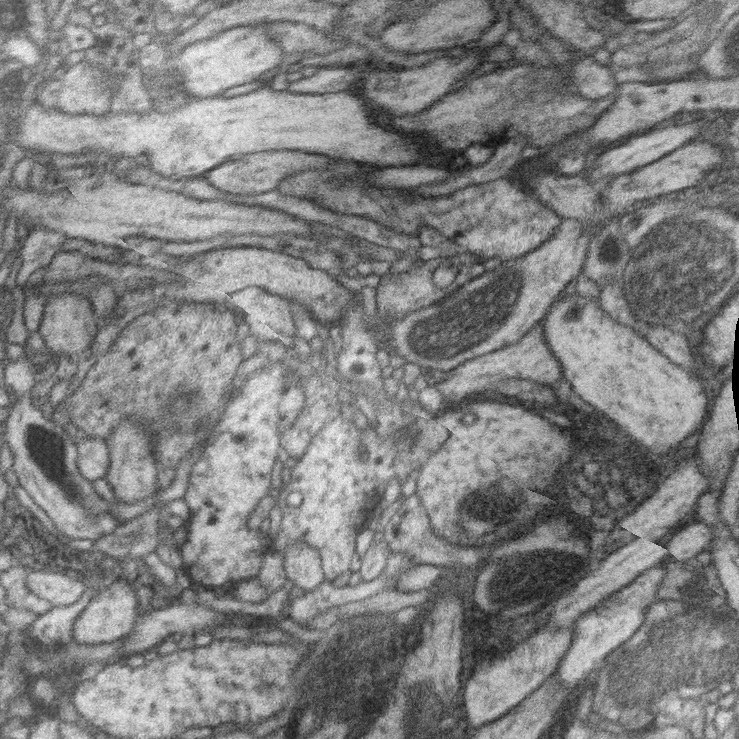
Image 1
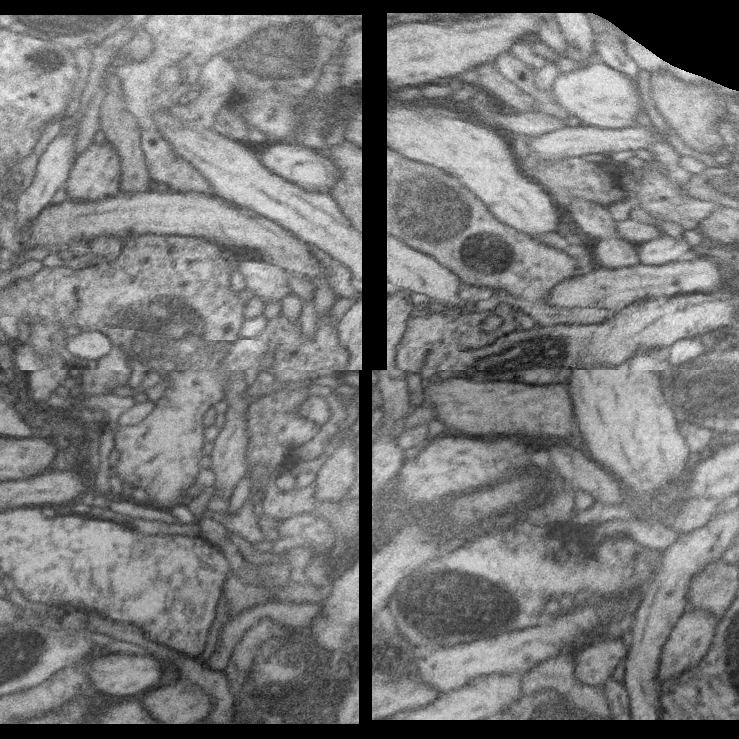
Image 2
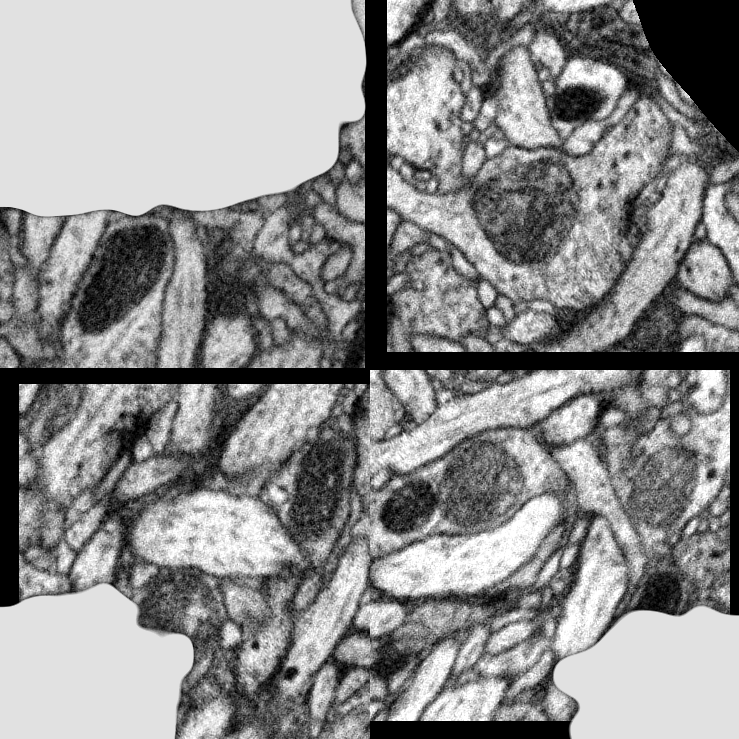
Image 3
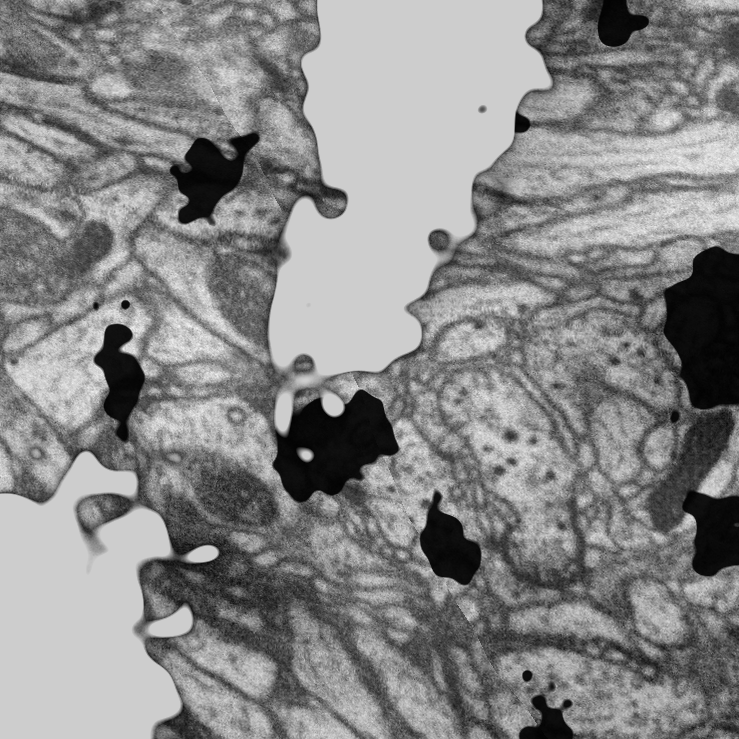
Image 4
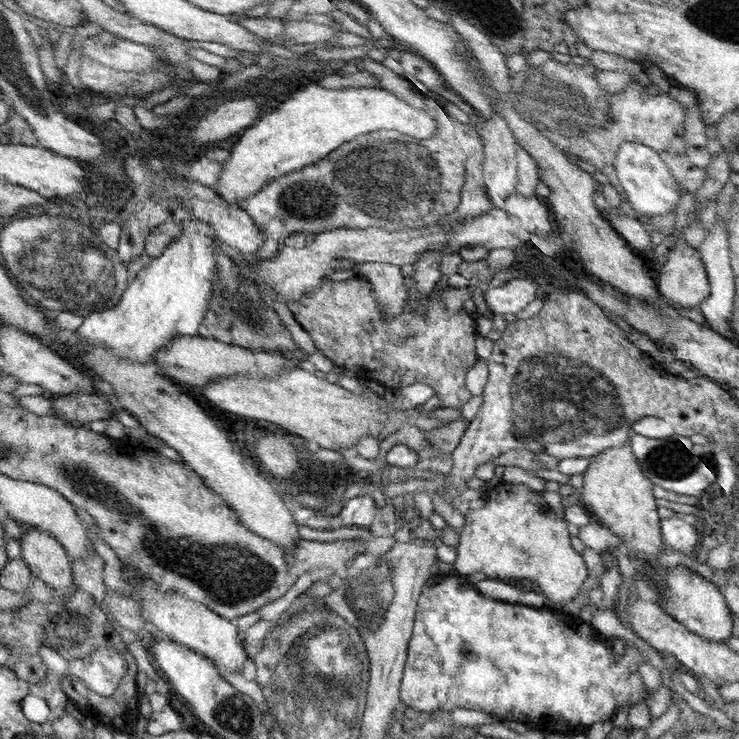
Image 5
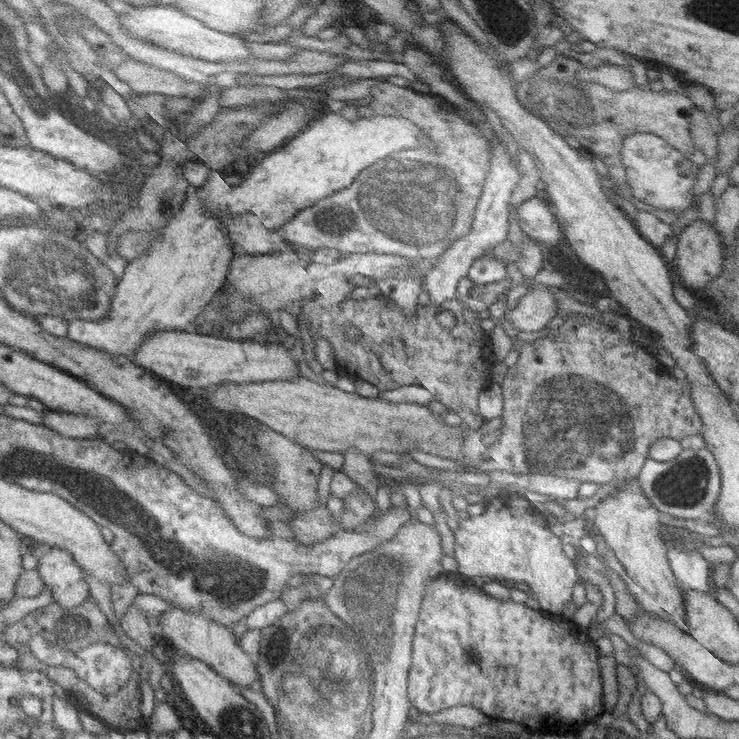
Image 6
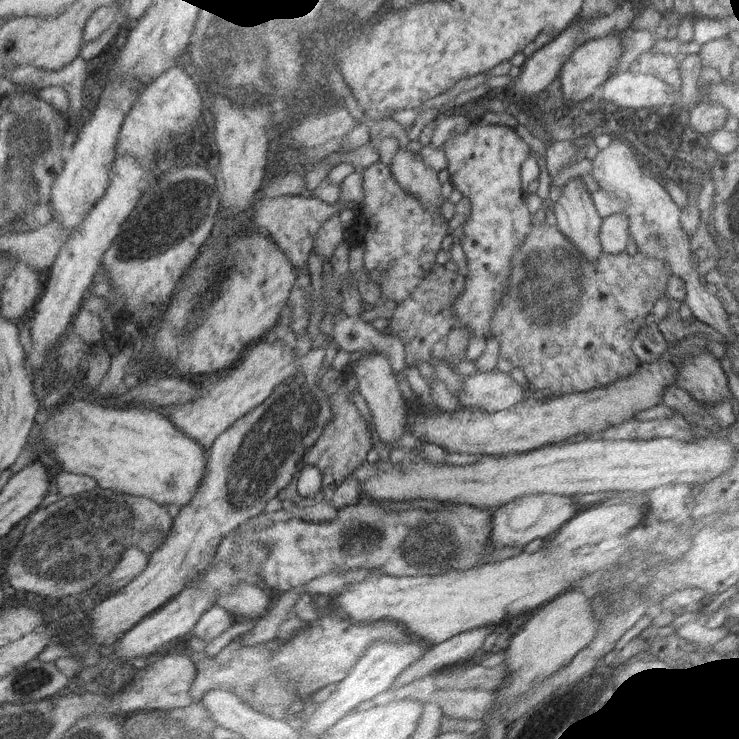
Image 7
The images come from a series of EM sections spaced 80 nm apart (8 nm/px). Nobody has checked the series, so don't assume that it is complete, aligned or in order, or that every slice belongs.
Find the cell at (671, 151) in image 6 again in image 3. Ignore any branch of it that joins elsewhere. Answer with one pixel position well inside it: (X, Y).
(705, 377)

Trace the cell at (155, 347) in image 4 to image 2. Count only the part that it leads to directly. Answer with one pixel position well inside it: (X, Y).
(474, 409)

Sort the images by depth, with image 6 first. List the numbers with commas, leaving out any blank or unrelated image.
6, 5, 3, 2, 7, 1, 4

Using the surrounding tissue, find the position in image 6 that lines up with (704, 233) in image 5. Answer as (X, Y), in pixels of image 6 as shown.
(715, 217)

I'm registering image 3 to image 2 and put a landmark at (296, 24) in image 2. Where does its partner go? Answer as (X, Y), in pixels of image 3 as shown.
(675, 519)

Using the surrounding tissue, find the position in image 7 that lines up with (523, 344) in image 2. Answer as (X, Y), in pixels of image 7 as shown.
(271, 479)

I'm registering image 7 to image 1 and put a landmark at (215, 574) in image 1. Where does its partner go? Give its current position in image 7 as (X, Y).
(491, 139)

